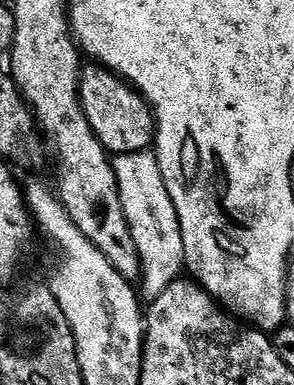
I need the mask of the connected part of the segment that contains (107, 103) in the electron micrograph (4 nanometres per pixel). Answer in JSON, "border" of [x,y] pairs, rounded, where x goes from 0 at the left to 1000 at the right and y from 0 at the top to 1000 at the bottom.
{"border":[[[286,174],[269,200],[269,270],[282,281],[303,327],[313,330],[316,348],[340,364],[344,379],[381,408],[503,392],[527,369],[527,294],[500,273],[497,255],[367,177],[306,174]]]}

